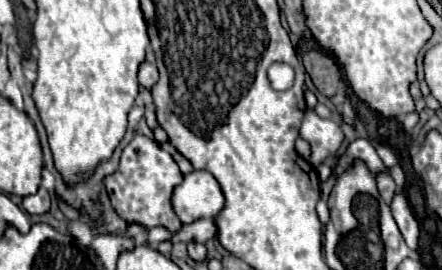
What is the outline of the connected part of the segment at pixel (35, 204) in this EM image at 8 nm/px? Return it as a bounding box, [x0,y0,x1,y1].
[23,187,49,215]

